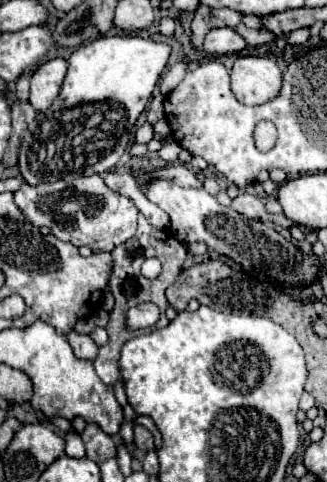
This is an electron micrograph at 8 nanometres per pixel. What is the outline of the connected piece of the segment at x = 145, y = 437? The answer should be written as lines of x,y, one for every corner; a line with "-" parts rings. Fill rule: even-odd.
134,423
134,445
140,451
150,451
150,449
154,449
154,435
144,425

